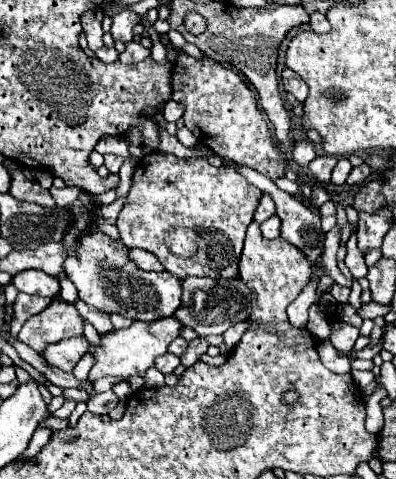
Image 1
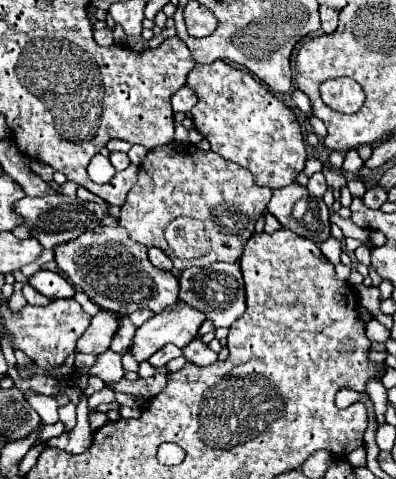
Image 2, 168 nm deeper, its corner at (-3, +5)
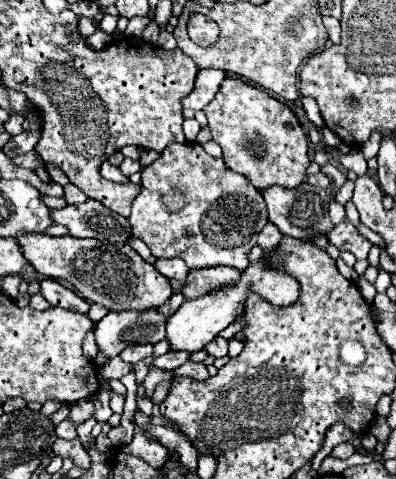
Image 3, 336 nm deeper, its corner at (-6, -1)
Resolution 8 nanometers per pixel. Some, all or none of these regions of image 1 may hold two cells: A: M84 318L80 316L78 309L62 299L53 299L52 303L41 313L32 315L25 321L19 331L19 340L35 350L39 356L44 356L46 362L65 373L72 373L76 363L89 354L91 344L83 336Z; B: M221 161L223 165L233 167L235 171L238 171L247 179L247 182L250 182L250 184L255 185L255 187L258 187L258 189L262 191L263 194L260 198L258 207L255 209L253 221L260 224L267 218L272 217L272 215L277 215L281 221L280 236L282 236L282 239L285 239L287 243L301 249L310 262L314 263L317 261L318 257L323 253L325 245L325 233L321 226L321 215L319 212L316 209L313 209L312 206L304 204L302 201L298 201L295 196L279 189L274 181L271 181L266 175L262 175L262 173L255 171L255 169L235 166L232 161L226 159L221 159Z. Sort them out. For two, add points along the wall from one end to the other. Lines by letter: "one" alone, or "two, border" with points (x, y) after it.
A: two, border (82, 336), (61, 338), (57, 342), (48, 345), (44, 349), (43, 355)
B: two, border (263, 194), (267, 194), (273, 200), (275, 214)

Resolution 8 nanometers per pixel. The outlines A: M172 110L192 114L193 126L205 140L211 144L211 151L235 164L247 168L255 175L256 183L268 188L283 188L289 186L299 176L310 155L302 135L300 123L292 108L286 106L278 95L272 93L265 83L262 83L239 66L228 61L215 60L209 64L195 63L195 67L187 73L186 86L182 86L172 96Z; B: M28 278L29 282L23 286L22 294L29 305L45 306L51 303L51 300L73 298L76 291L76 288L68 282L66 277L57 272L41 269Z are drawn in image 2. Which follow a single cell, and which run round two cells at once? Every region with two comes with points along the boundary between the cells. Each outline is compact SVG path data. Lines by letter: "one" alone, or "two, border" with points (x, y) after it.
A: two, border (186, 84), (196, 97), (196, 101), (190, 108), (190, 111)
B: two, border (28, 284), (39, 292), (50, 300)

